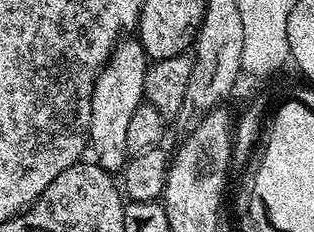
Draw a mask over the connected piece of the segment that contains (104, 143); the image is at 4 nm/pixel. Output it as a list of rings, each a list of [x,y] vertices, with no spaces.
[[[127,36],[115,43],[115,50],[110,60],[97,76],[91,101],[91,123],[87,133],[93,150],[95,146],[94,161],[98,162],[101,168],[112,172],[122,171],[123,163],[129,157],[125,144],[125,132],[129,128],[129,120],[133,112],[140,102],[144,101],[143,85],[148,65],[147,53],[144,52],[138,37]]]

